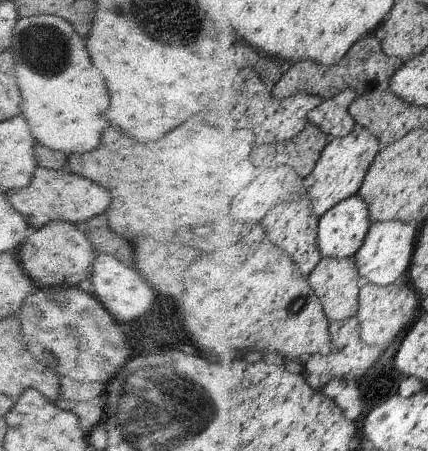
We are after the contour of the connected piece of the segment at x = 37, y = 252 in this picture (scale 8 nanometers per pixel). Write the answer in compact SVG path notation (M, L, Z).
M52 221L41 229L37 229L37 231L30 235L24 244L22 244L22 248L17 255L21 267L38 288L60 285L78 287L80 282L91 278L93 262L98 256L82 228L68 221Z

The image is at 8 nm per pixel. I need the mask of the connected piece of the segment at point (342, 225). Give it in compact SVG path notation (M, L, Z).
M360 194L350 197L321 217L319 245L324 257L354 257L367 242L373 225L371 205Z

